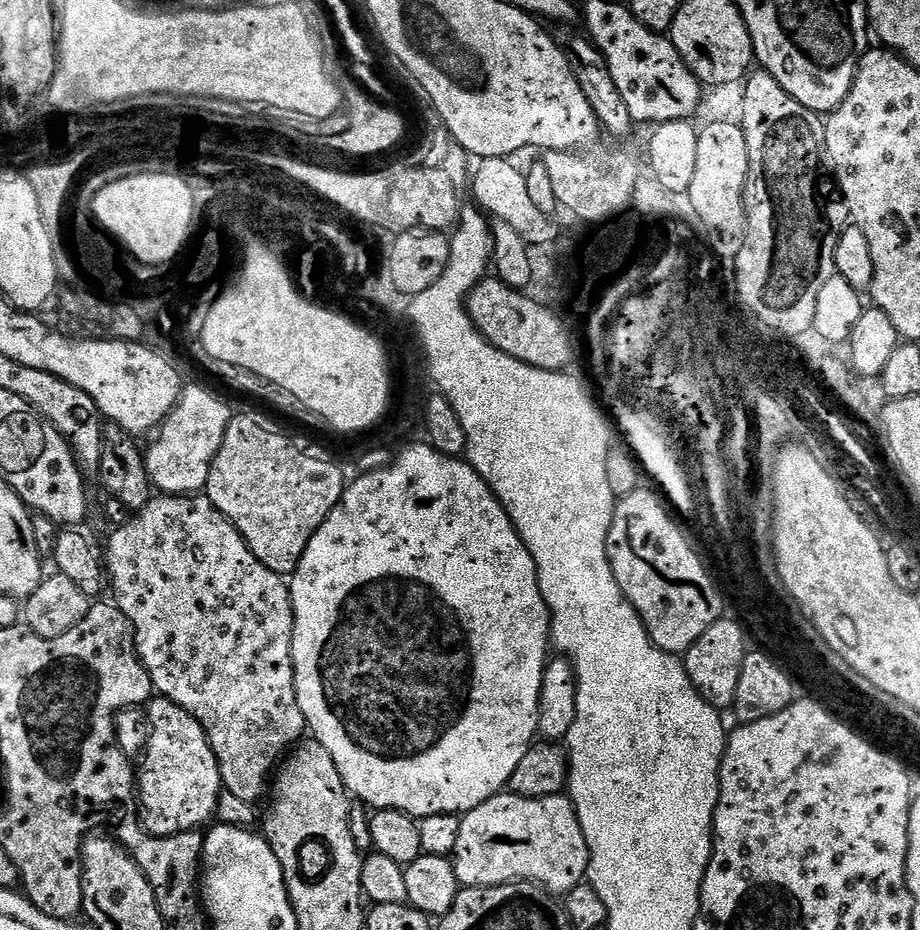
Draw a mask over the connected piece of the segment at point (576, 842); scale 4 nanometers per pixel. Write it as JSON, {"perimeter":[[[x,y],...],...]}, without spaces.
{"perimeter":[[[497,794],[491,796],[486,802],[482,802],[474,810],[463,813],[460,822],[460,833],[456,843],[454,853],[454,863],[456,865],[456,876],[460,879],[461,885],[466,888],[489,888],[499,884],[511,884],[513,882],[531,882],[539,884],[541,888],[553,894],[566,894],[572,888],[585,883],[588,874],[588,847],[586,838],[582,834],[582,826],[576,817],[576,807],[573,806],[571,799],[567,795],[547,796],[541,800],[528,800],[525,796],[514,796],[511,794]]]}

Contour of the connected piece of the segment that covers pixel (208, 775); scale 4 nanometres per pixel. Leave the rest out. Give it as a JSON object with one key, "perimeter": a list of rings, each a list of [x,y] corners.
{"perimeter":[[[155,697],[148,706],[148,718],[151,722],[151,738],[142,766],[137,773],[138,804],[142,806],[140,821],[145,831],[152,836],[168,837],[174,834],[191,832],[205,827],[204,824],[215,817],[219,796],[223,790],[220,763],[210,746],[204,727],[186,710],[172,700]]]}

